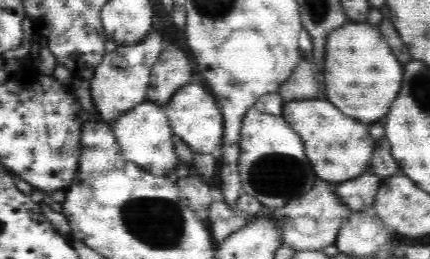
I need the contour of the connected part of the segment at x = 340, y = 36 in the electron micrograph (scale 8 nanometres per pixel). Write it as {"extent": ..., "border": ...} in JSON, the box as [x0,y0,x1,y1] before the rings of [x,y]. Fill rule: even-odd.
{"extent":[325,24,403,122],"border":[[[351,24],[333,30],[325,46],[325,86],[327,98],[343,114],[361,122],[373,122],[387,116],[393,100],[399,94],[403,66],[393,56],[391,48],[379,32],[369,24]]]}

